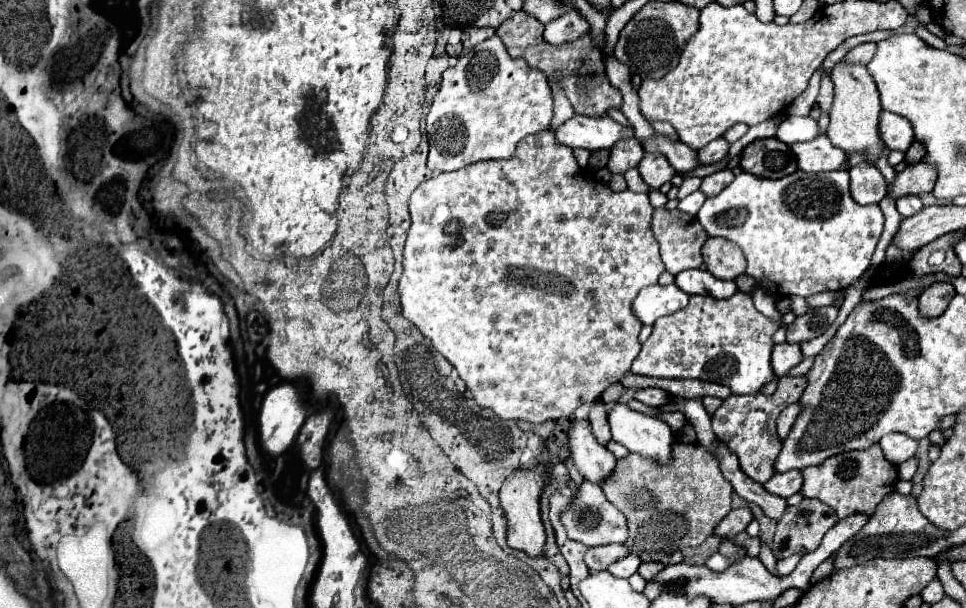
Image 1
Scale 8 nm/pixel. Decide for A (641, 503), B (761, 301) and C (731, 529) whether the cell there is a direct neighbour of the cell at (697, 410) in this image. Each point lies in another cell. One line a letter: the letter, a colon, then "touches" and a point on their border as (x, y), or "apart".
A: touches (703, 446)
B: apart
C: apart

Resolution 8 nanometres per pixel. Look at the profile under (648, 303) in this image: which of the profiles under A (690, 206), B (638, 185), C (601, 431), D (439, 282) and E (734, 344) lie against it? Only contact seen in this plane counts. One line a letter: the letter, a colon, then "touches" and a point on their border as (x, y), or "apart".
A: apart
B: apart
C: apart
D: touches (634, 300)
E: touches (675, 311)

